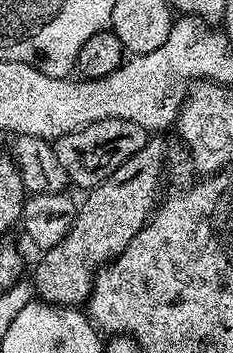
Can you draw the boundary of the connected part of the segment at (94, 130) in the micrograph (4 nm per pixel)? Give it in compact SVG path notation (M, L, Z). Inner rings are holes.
M111 117L56 138L55 157L57 163L65 168L69 182L73 186L76 184L81 191L87 191L101 185L115 169L126 163L126 159L130 159L130 155L142 151L142 147L146 147L149 139L149 130L138 127L138 123Z

